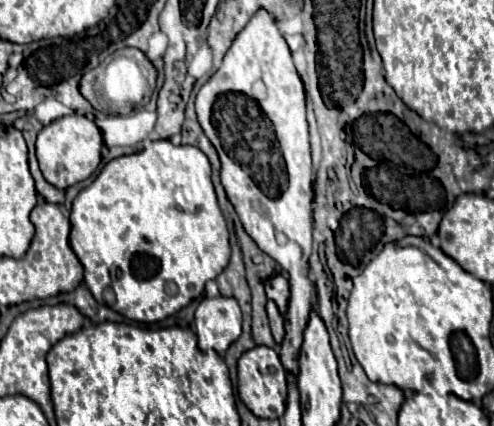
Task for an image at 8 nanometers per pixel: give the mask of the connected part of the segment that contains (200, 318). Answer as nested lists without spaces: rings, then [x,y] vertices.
[[[204,297],[196,309],[194,331],[202,351],[214,349],[224,355],[242,333],[242,311],[234,297]]]

